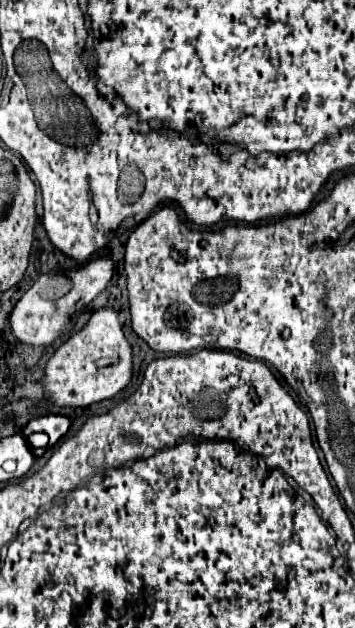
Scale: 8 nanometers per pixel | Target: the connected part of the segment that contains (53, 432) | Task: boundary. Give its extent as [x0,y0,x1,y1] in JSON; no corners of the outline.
[22,415,72,449]

